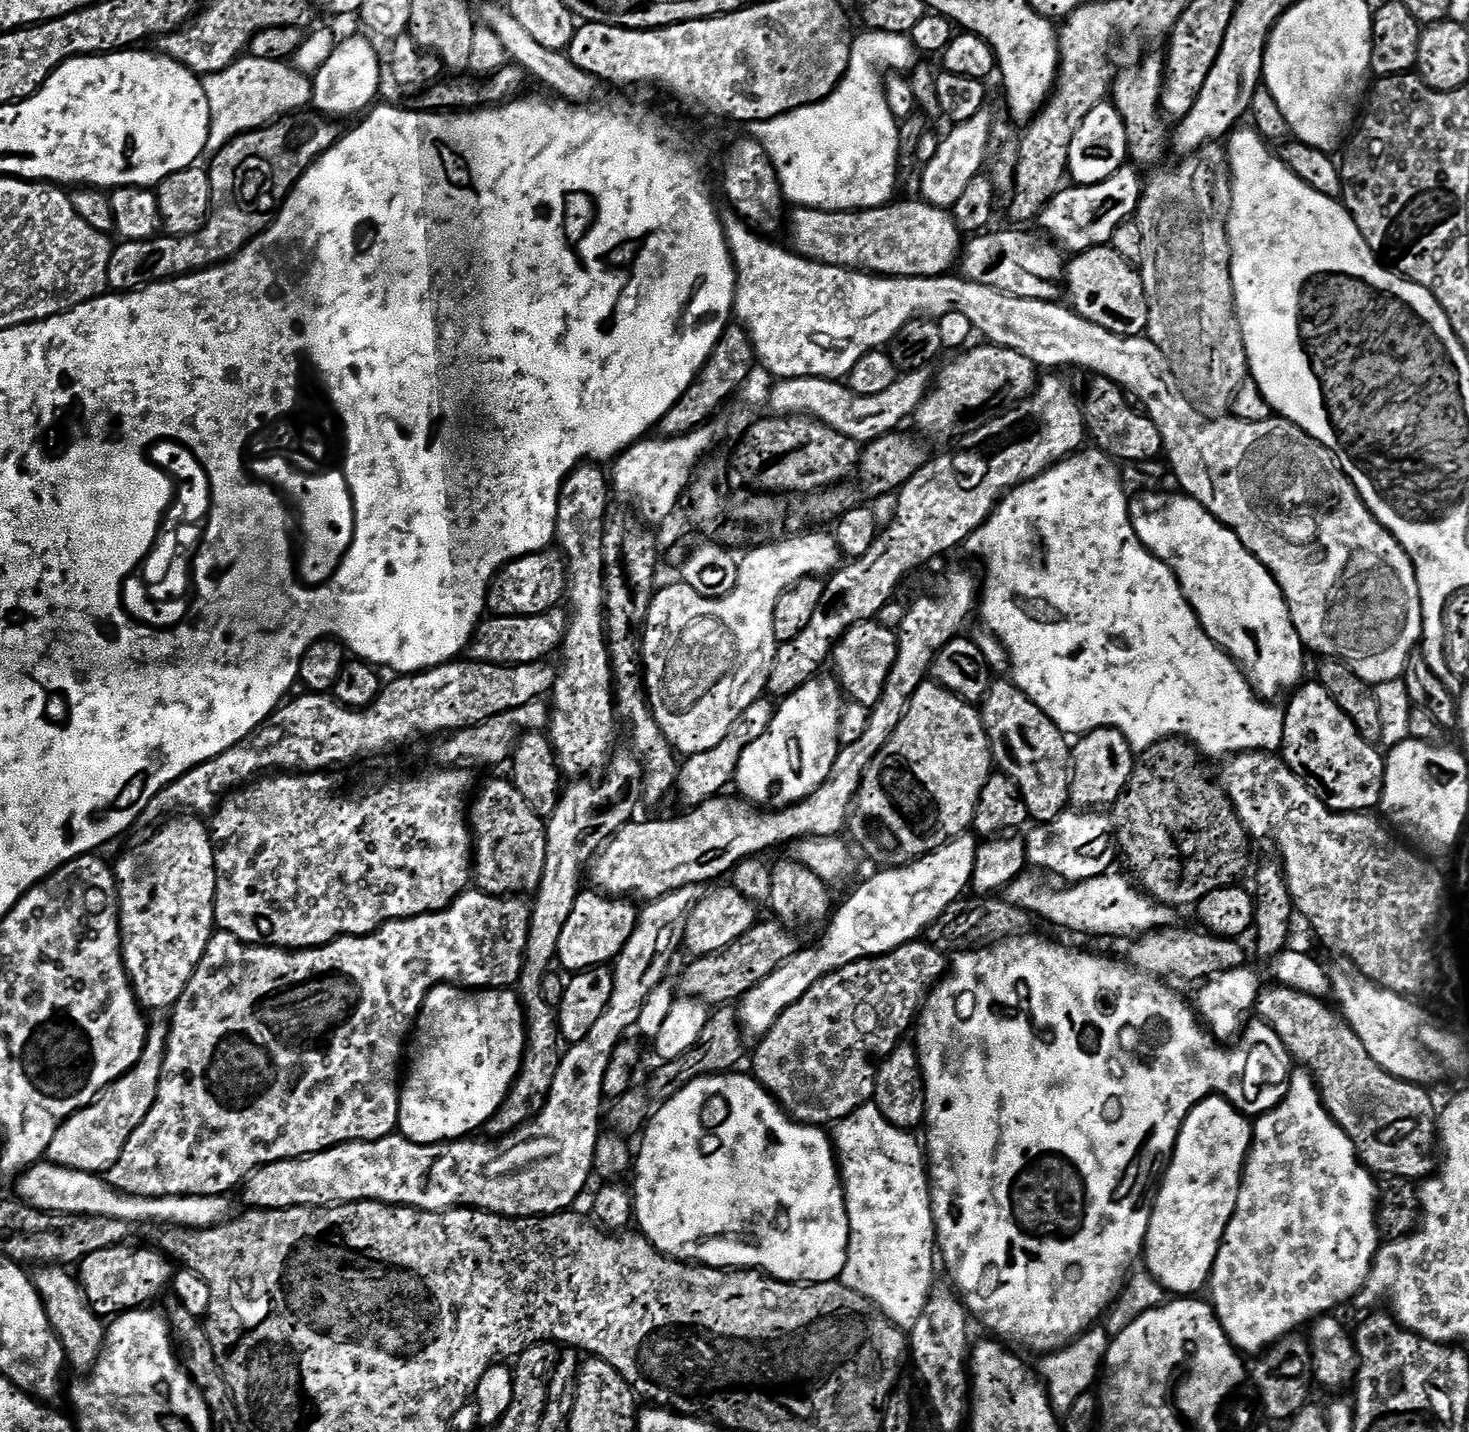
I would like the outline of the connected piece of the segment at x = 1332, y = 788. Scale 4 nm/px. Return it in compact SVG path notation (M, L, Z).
M1301 683L1291 693L1288 708L1283 709L1284 714L1284 743L1282 745L1282 759L1290 766L1303 784L1333 812L1362 812L1367 813L1375 809L1380 803L1380 795L1384 793L1384 761L1381 749L1370 743L1346 718L1342 706L1330 698L1330 694L1320 683Z

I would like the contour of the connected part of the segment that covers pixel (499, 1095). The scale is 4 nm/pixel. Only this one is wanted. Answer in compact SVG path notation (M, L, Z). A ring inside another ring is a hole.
M439 984L428 992L424 999L424 1005L420 1015L416 1018L414 1025L414 1044L416 1040L416 1061L412 1069L407 1069L406 1079L400 1089L400 1122L398 1125L399 1135L405 1136L416 1144L443 1144L449 1140L462 1140L471 1137L473 1134L487 1125L489 1118L502 1106L502 1102L512 1091L512 1084L520 1073L520 1063L524 1061L524 1047L528 1045L528 1028L524 1024L524 1006L520 1003L519 995L507 988L482 988L469 990L455 984Z

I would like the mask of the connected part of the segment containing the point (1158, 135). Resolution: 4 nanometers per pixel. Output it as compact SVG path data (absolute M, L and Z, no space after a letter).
M1148 56L1137 68L1132 68L1129 72L1121 71L1112 84L1110 100L1111 103L1116 105L1120 117L1124 119L1126 138L1128 139L1128 155L1137 165L1158 163L1163 158L1164 148L1166 152L1166 145L1170 140L1169 133L1164 133L1164 124L1160 121L1160 118L1162 119L1160 94L1163 90L1164 78L1165 61L1160 56L1159 58L1156 56Z

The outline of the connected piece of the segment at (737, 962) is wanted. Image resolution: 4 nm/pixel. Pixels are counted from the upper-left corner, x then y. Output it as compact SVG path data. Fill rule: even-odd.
M761 919L742 938L720 952L711 952L708 956L695 957L692 965L680 976L679 991L685 997L695 997L708 1006L728 1006L739 1001L756 984L760 984L782 962L786 962L798 950L798 943L791 931L779 920Z

